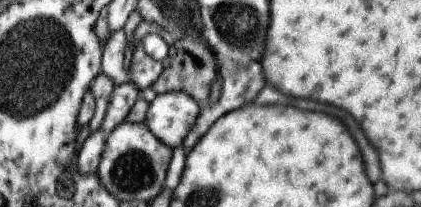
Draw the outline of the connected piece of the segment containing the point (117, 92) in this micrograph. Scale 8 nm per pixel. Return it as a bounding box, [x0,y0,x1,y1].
[99,82,139,134]

